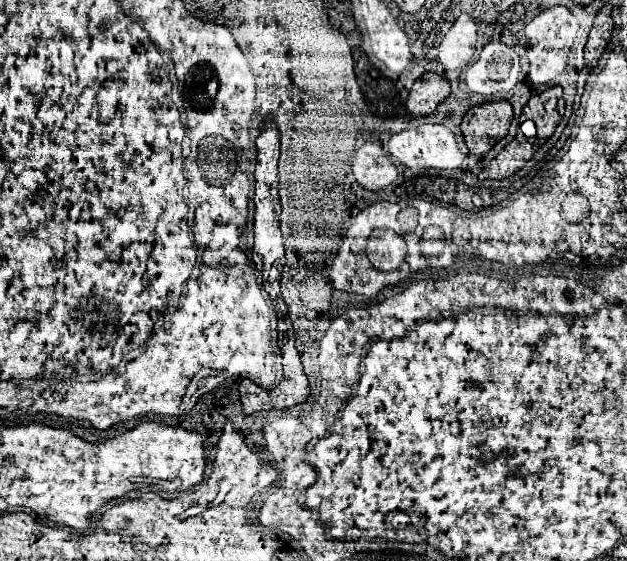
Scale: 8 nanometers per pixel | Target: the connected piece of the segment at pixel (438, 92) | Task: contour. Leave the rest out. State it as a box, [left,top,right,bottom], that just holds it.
[406,72,450,118]

